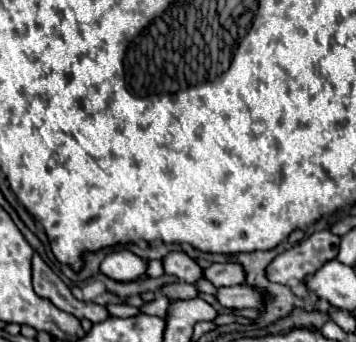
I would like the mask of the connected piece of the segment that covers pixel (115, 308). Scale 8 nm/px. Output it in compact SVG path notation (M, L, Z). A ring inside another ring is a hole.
M106 304L106 310L108 310L112 316L120 316L120 318L128 318L128 316L140 314L138 308L126 306L126 304Z

